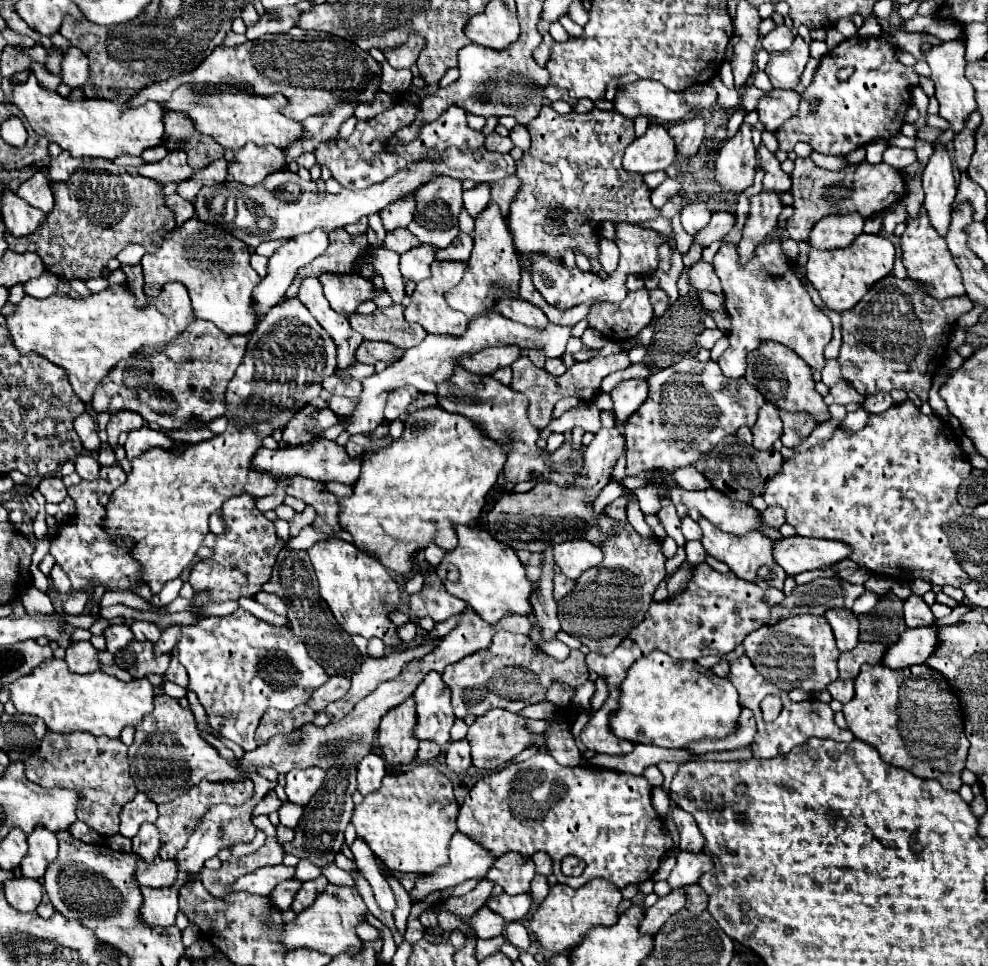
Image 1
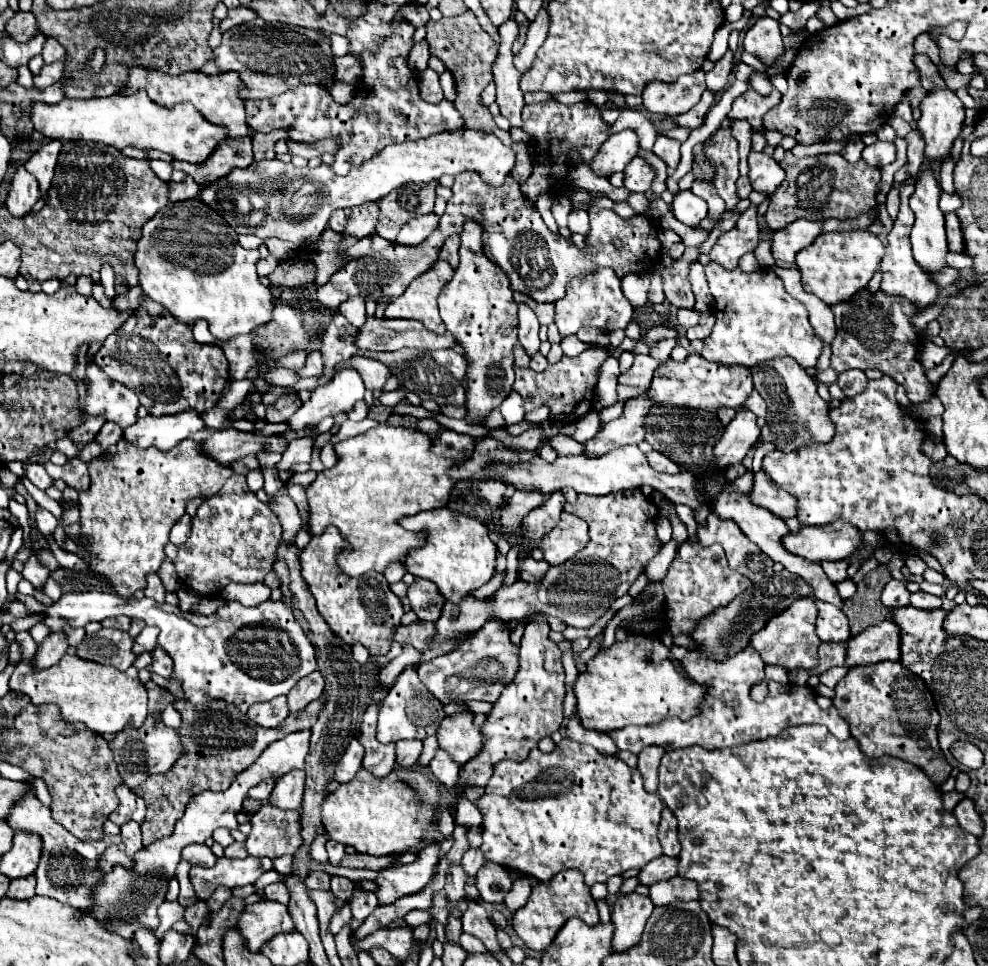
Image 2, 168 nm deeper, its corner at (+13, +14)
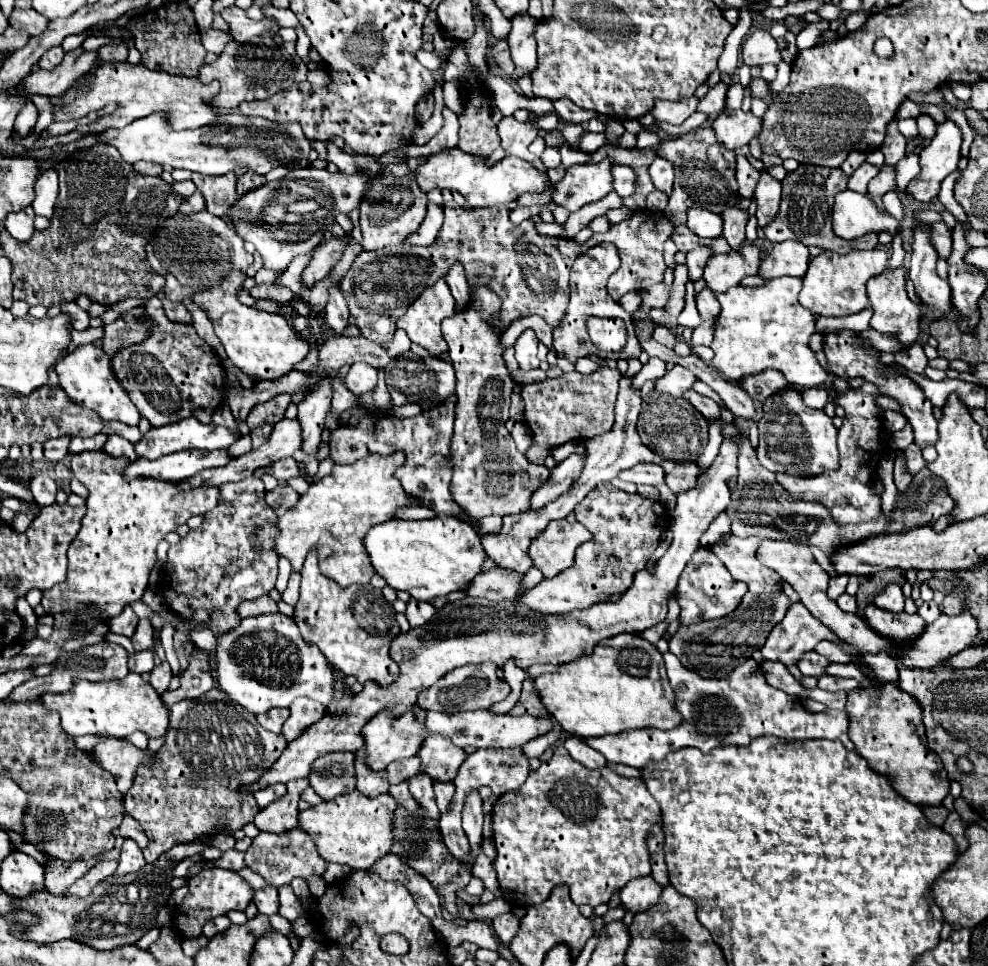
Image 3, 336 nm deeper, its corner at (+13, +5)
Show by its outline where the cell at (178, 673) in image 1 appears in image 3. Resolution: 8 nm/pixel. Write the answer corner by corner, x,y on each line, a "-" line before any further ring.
163,661
159,667
155,667
155,669
151,671
151,679
149,679
149,683
153,685
153,689
155,689
155,691
165,693
165,691
167,691
167,687
169,687
171,677
173,677
171,667
169,667
169,663
167,663
167,661

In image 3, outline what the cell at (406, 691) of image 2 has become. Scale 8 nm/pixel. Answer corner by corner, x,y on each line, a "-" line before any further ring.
385,711
373,717
363,729
363,745
365,745
365,765
371,771
383,771
389,763
413,757
425,735
419,737
399,737
397,733
391,733
391,723
395,717
387,715

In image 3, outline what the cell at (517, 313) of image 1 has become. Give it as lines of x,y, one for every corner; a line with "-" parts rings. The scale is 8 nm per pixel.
531,329
523,331
515,343
515,357
519,361
519,367
529,371
529,369
537,369
539,367
539,359
537,359
537,337

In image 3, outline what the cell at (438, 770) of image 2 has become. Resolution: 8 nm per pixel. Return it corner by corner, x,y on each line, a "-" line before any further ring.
435,783
435,795
437,795
437,807
441,813
449,811
449,803
453,799
453,783

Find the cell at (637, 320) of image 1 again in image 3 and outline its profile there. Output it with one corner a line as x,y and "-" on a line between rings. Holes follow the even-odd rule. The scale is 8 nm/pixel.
601,243
593,249
589,249
585,255
577,257
577,261
573,263
571,267
571,281
569,281
569,287
571,287
571,299
569,299
569,309
567,309
567,315
561,323
561,327
557,327
553,331
553,341
555,341
555,351
557,353
563,353
563,357
569,361
569,363
577,363
579,357
585,357
585,355
599,355
599,357
609,357
609,359
637,359
641,355
641,345
635,337
635,327
633,327
633,319
631,315
617,303
609,297
607,293
607,279
619,269
619,255
617,255
617,249
615,245
611,243
-
589,317
621,317
627,325
627,345
621,353
613,355
613,353
605,353
605,351
599,351
589,335
587,335
587,319

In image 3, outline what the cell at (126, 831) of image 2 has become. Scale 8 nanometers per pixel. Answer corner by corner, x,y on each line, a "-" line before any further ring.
125,839
123,847
121,847
121,857
119,857
119,867
115,871
117,877
121,875
127,875
127,873
133,873
133,871
139,871
141,867
145,867
145,859
143,859
143,853
141,849
137,847
137,843
133,843
131,839

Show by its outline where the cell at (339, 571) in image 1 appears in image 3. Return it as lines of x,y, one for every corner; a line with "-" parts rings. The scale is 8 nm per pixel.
309,551
305,559
301,571
301,591
293,619
301,631
301,637
307,643
317,645
335,671
343,675
353,675
359,683
375,681
381,687
393,683
393,679
397,677
397,663
389,657
389,643
399,635
399,623
395,619
393,605
383,597
381,589
375,589
371,585
351,585
347,589
341,589
335,581
323,577
317,565
317,551

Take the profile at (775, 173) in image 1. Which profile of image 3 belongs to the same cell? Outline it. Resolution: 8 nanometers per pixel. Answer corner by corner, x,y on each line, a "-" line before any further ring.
767,171
761,173
761,179
755,187
755,201
757,201
757,225
763,229
775,219
779,211
779,201
781,201
781,183
773,179

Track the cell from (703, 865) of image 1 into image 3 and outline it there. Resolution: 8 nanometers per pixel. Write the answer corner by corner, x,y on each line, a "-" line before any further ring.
647,875
643,879
629,881
627,887
619,891
621,897
619,903
631,913
641,913
653,907
653,903
659,901
659,895
661,895
661,887
651,879
651,875

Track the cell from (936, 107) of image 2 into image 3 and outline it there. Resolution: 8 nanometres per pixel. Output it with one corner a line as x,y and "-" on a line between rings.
953,121
937,125
935,139
919,153
921,173
907,185
907,195
921,203
929,203
937,197
941,181
957,169
961,157
963,133

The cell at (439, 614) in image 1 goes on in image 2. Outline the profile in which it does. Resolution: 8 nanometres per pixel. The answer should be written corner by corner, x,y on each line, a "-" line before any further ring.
415,578
415,582
409,586
407,598
411,602
411,610
417,614
419,620
435,622
441,616
445,598
437,594
437,586
433,586
433,582

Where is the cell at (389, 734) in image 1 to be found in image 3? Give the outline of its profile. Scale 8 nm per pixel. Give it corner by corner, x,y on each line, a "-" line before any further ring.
357,751
355,753
355,761
357,761
357,765
355,765
355,773
357,773
357,791
359,793
363,793
365,797
377,797
377,795
381,795
381,793
387,793
387,789
389,789
389,781
387,781
387,775
385,775
385,771
369,771
367,767
365,767
365,763
363,763
363,753
361,751

